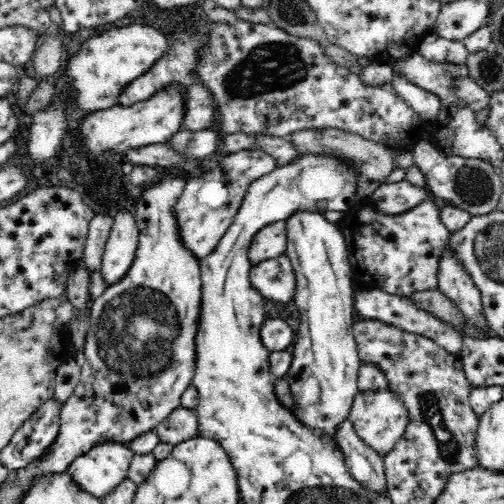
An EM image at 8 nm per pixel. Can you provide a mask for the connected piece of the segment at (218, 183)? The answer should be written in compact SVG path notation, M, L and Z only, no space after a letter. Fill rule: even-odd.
M248 148L227 154L216 167L188 177L175 206L184 246L191 250L194 256L206 258L220 244L220 239L231 227L252 181L272 172L276 167L277 162L272 155L258 148Z

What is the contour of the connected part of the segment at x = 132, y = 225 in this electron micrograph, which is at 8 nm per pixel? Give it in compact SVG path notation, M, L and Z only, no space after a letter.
M124 208L113 216L112 228L101 260L101 270L107 284L118 282L128 273L138 248L139 234L139 226L131 212Z

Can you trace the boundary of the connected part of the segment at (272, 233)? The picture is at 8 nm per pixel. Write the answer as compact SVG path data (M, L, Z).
M278 221L261 228L248 249L249 261L256 267L258 262L278 258L287 249L286 221Z

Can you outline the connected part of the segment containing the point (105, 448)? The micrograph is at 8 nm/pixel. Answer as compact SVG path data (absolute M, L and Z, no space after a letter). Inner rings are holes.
M102 442L72 460L67 472L77 485L100 499L127 479L134 455L126 443Z

